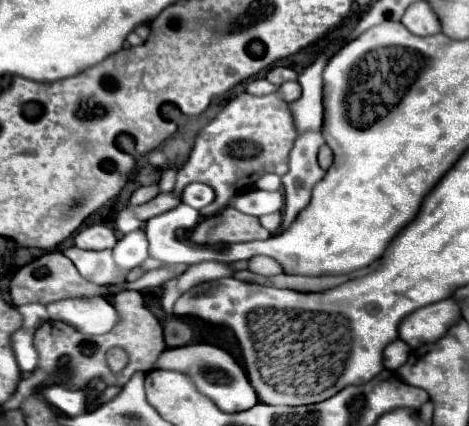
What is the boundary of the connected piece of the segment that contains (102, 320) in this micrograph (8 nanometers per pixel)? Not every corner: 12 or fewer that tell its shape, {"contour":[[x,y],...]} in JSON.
{"contour":[[104,297],[46,305],[50,319],[84,333],[108,333],[118,321]]}

